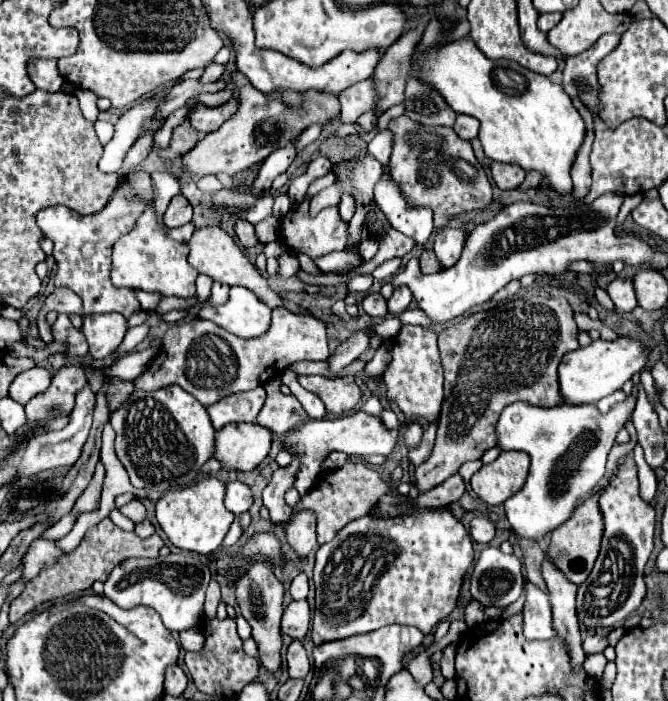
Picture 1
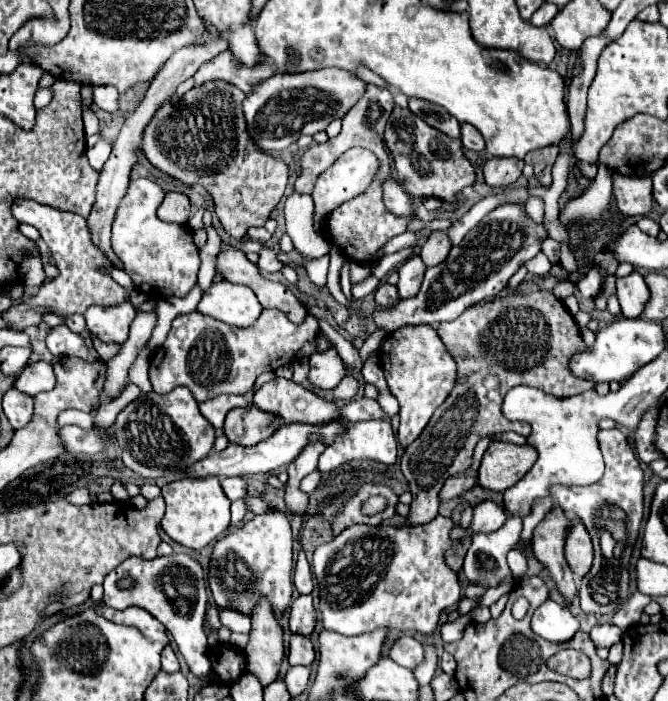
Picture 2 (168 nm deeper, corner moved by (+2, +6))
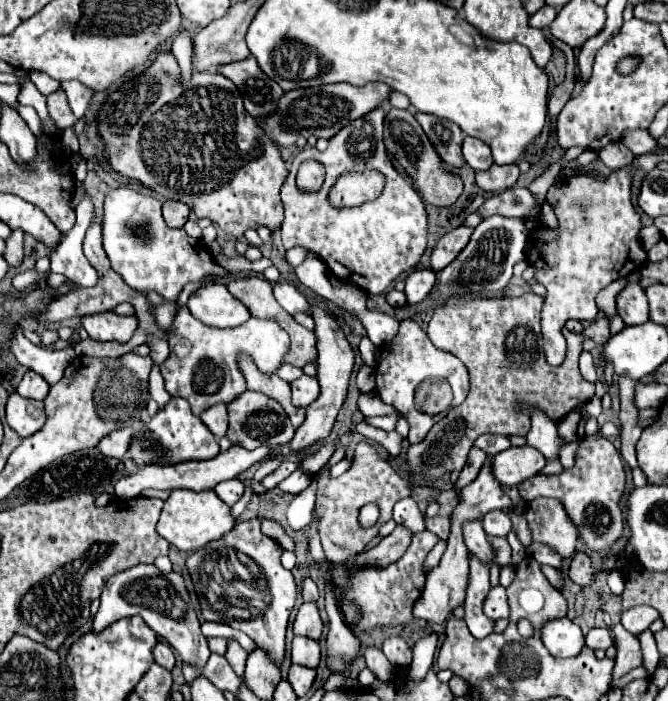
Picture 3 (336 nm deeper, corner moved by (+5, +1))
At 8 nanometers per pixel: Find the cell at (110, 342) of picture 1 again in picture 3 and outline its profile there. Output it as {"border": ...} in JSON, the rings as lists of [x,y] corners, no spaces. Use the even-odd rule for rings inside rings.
{"border":[[[101,312],[91,314],[81,320],[81,326],[87,330],[89,338],[93,340],[117,340],[127,342],[133,332],[137,330],[135,316],[119,316],[115,312]]]}

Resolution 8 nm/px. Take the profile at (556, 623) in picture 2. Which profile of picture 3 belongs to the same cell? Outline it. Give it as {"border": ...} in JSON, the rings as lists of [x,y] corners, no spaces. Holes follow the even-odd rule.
{"border":[[[569,618],[547,622],[541,634],[543,634],[545,648],[557,658],[577,656],[581,652],[581,648],[585,646],[581,628],[577,624],[573,624]]]}

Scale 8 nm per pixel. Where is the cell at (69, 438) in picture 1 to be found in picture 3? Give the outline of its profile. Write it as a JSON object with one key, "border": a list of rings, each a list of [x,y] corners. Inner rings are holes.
{"border":[[[125,426],[125,428],[119,428],[115,430],[113,434],[109,434],[107,438],[103,438],[103,442],[99,442],[99,450],[105,454],[105,456],[111,456],[111,458],[123,458],[129,450],[129,444],[131,444],[131,438],[133,438],[135,430],[131,426]]]}

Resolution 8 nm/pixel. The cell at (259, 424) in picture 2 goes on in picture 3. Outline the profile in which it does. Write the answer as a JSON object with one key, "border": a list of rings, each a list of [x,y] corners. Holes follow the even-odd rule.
{"border":[[[245,390],[231,404],[227,404],[227,410],[229,410],[227,438],[233,444],[241,444],[247,450],[255,450],[259,446],[281,446],[281,444],[291,442],[291,438],[295,434],[295,428],[291,426],[281,404],[277,400],[261,394],[261,392]]]}

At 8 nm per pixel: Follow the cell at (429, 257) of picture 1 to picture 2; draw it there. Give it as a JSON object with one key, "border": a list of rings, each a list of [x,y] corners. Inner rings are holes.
{"border":[[[432,233],[426,243],[422,245],[420,251],[420,259],[424,261],[426,267],[434,267],[438,263],[442,263],[448,257],[450,251],[450,241],[446,241],[446,237],[442,237],[442,233]]]}

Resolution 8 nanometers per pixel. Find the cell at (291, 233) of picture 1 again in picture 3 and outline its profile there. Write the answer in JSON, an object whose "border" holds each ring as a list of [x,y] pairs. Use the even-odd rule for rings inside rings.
{"border":[[[363,172],[363,174],[343,174],[331,190],[333,206],[359,206],[371,198],[377,198],[383,190],[383,174]]]}

